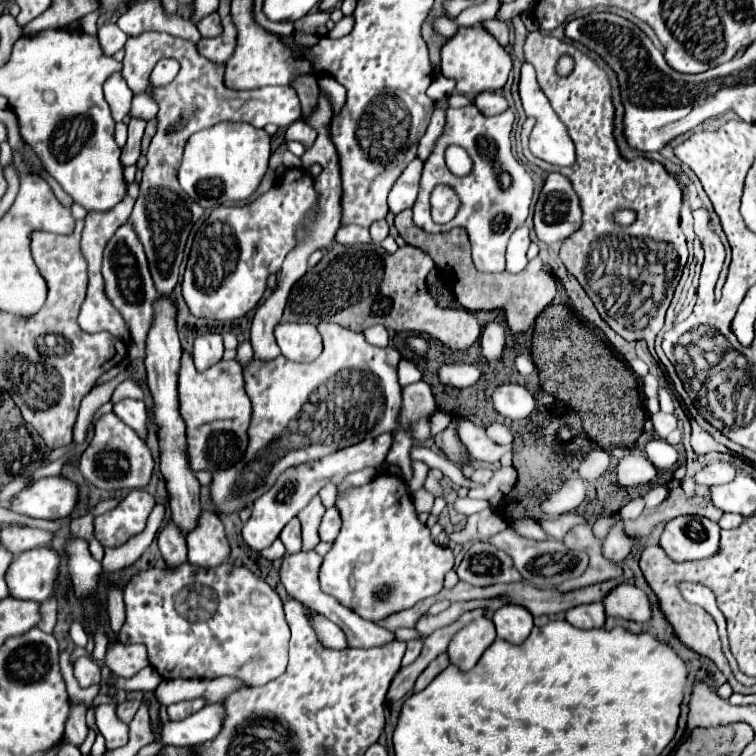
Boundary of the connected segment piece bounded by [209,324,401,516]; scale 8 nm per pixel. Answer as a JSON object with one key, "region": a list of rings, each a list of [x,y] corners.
{"region":[[[319,324],[317,330],[323,338],[323,352],[309,364],[275,364],[275,358],[267,362],[253,358],[243,366],[245,390],[253,404],[253,416],[247,430],[249,444],[237,464],[215,470],[211,476],[209,496],[221,514],[229,516],[253,506],[253,502],[275,484],[279,474],[293,464],[323,458],[365,438],[375,438],[383,432],[395,430],[401,406],[401,386],[397,382],[397,364],[401,354],[391,345],[385,348],[371,346],[363,334],[351,332],[339,324]]]}

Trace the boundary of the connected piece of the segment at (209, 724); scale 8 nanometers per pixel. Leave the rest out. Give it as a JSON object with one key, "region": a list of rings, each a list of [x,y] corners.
{"region":[[[205,704],[199,712],[183,718],[183,720],[169,720],[163,722],[161,728],[161,742],[171,746],[187,746],[211,740],[219,734],[223,722],[223,706],[219,704]]]}

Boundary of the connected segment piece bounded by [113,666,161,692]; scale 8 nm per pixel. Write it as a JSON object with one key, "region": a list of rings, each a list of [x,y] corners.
{"region":[[[147,666],[145,670],[141,670],[137,676],[129,678],[129,680],[119,678],[113,686],[121,688],[121,690],[145,690],[145,692],[151,692],[151,690],[157,688],[159,682],[161,682],[161,676],[151,666]]]}

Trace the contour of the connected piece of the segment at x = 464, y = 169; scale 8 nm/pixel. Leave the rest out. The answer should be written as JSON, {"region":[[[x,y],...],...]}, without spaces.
{"region":[[[452,145],[452,155],[450,163],[448,163],[449,170],[457,176],[466,176],[471,172],[471,158],[467,156],[467,152],[456,145]]]}

